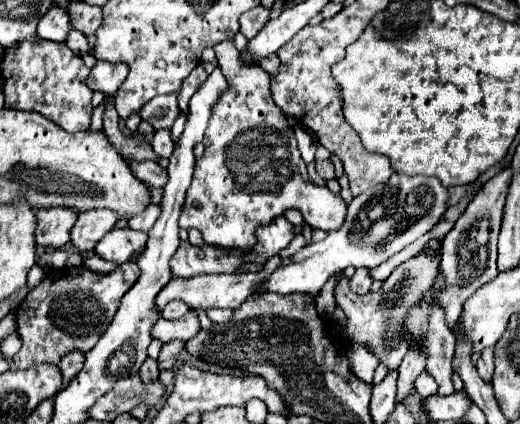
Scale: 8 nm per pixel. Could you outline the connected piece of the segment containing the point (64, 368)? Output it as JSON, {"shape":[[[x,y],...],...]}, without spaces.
{"shape":[[[70,352],[60,360],[58,368],[62,372],[62,388],[66,388],[66,384],[70,384],[70,380],[82,370],[82,360],[84,360],[82,352]]]}

